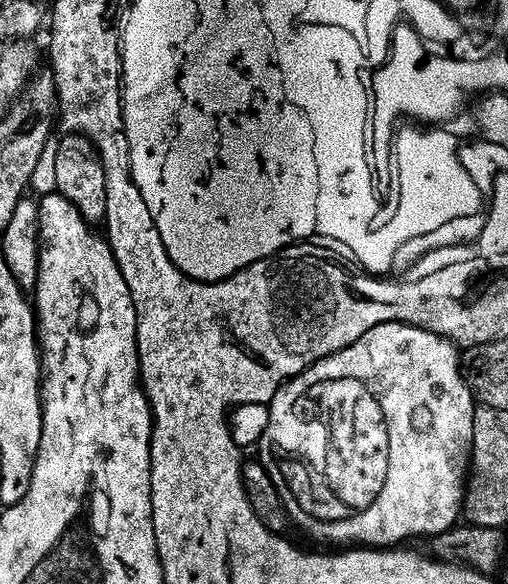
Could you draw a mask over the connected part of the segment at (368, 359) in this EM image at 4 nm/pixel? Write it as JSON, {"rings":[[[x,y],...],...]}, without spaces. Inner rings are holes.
{"rings":[[[396,322],[393,324],[378,324],[373,326],[373,330],[369,330],[357,342],[340,347],[338,350],[332,351],[330,354],[316,360],[315,364],[309,368],[309,382],[321,380],[321,378],[329,378],[329,376],[363,376],[367,380],[367,384],[379,394],[379,398],[375,400],[379,404],[379,410],[387,416],[385,424],[391,426],[391,464],[393,468],[409,468],[409,470],[393,470],[393,474],[409,474],[411,476],[411,468],[421,468],[421,496],[415,498],[415,494],[411,492],[411,478],[407,478],[407,486],[399,486],[399,490],[393,488],[393,484],[385,490],[385,498],[373,508],[371,514],[367,514],[367,518],[363,518],[361,522],[351,524],[349,536],[361,538],[361,546],[366,546],[371,550],[391,550],[396,546],[403,546],[406,540],[415,540],[418,536],[432,536],[438,538],[454,529],[455,524],[461,520],[461,509],[465,504],[465,466],[470,465],[471,462],[471,447],[473,446],[473,422],[475,421],[475,410],[477,401],[471,395],[471,389],[467,387],[467,382],[463,378],[463,369],[461,367],[461,352],[452,341],[447,340],[443,336],[433,334],[429,330],[419,328],[413,322]]]}

